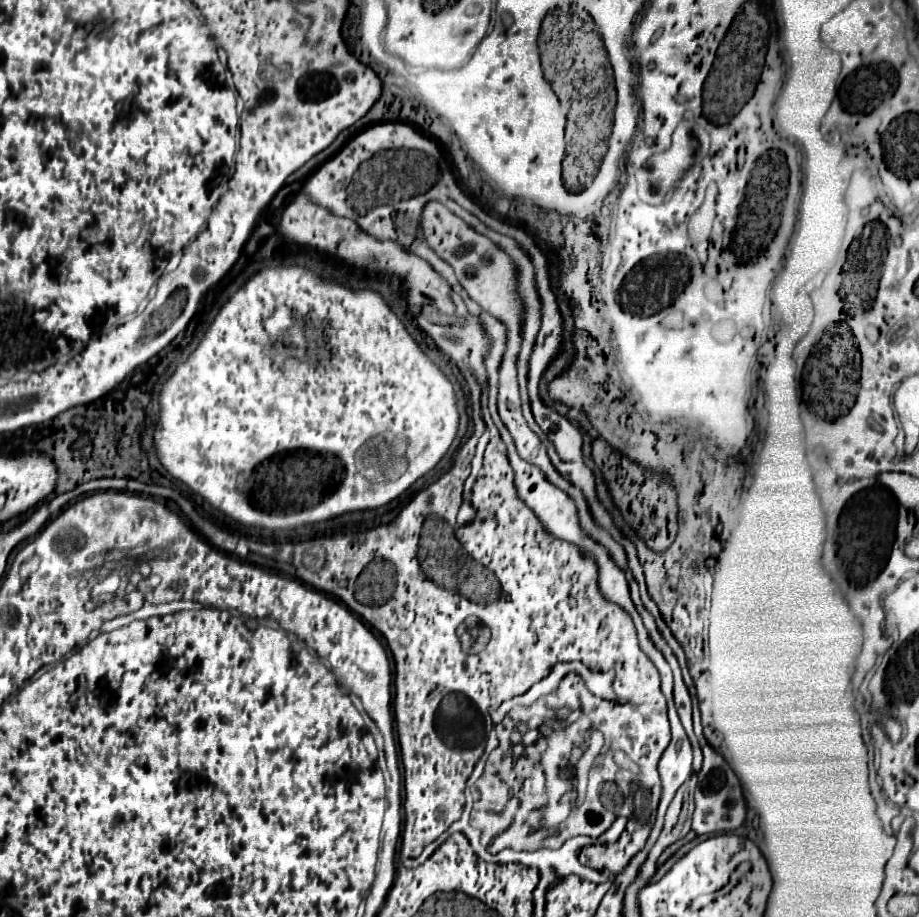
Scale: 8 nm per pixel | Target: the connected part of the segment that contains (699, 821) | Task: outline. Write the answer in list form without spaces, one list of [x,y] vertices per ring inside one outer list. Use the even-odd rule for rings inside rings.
[[[693,714],[693,724],[695,724],[695,734],[699,738],[699,744],[703,748],[703,768],[697,774],[699,782],[697,782],[697,792],[695,792],[695,814],[693,814],[693,830],[697,835],[716,834],[737,830],[747,816],[747,804],[745,804],[745,796],[741,790],[741,782],[735,776],[735,772],[731,770],[731,766],[725,762],[725,758],[709,746],[709,742],[703,736],[701,730],[701,720],[699,714]]]

